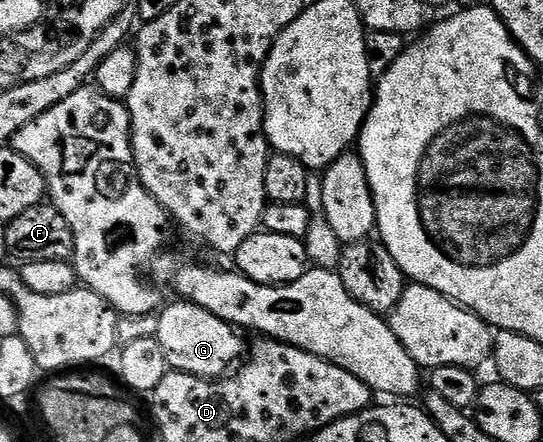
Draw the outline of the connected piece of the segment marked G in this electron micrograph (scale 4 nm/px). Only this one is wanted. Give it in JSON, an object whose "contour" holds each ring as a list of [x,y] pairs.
{"contour":[[[176,299],[173,302],[173,305],[165,304],[159,310],[155,336],[162,351],[166,351],[169,370],[209,379],[225,376],[245,356],[246,341],[244,345],[243,339],[239,337],[241,334],[229,322],[218,319],[218,315],[191,301]]]}

